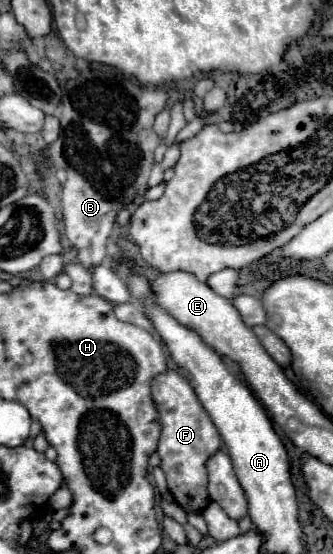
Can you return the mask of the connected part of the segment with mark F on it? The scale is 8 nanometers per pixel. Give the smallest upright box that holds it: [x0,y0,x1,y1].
[152,371,222,513]

